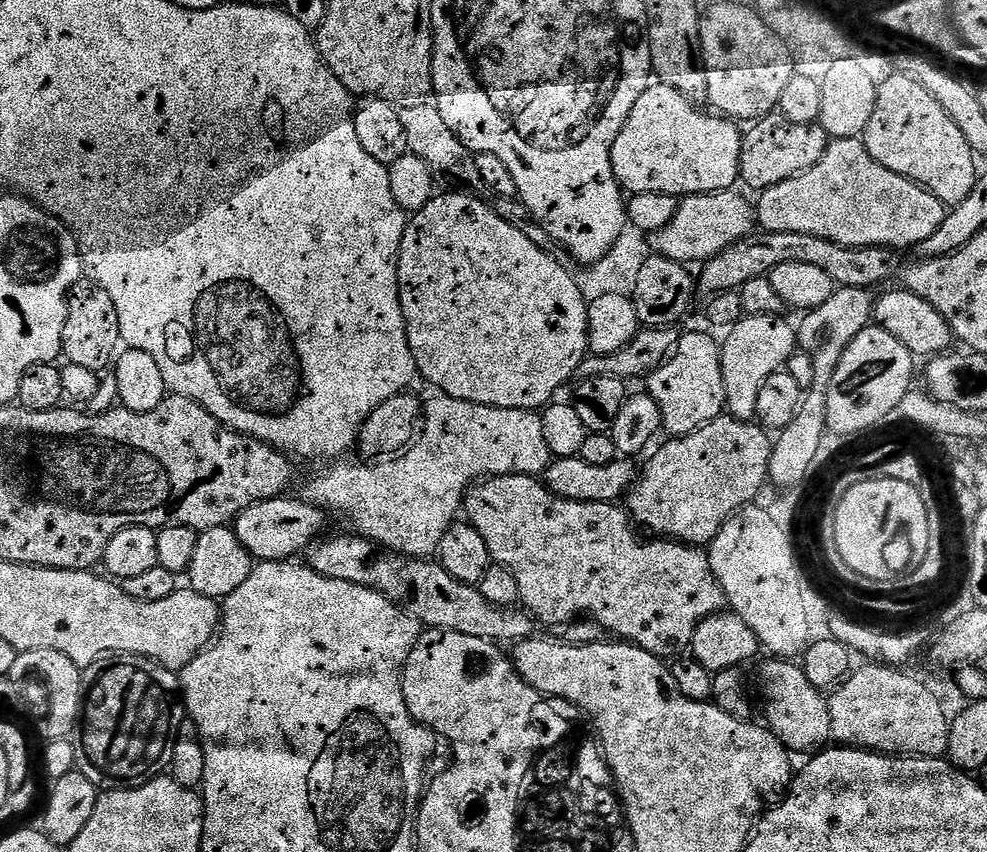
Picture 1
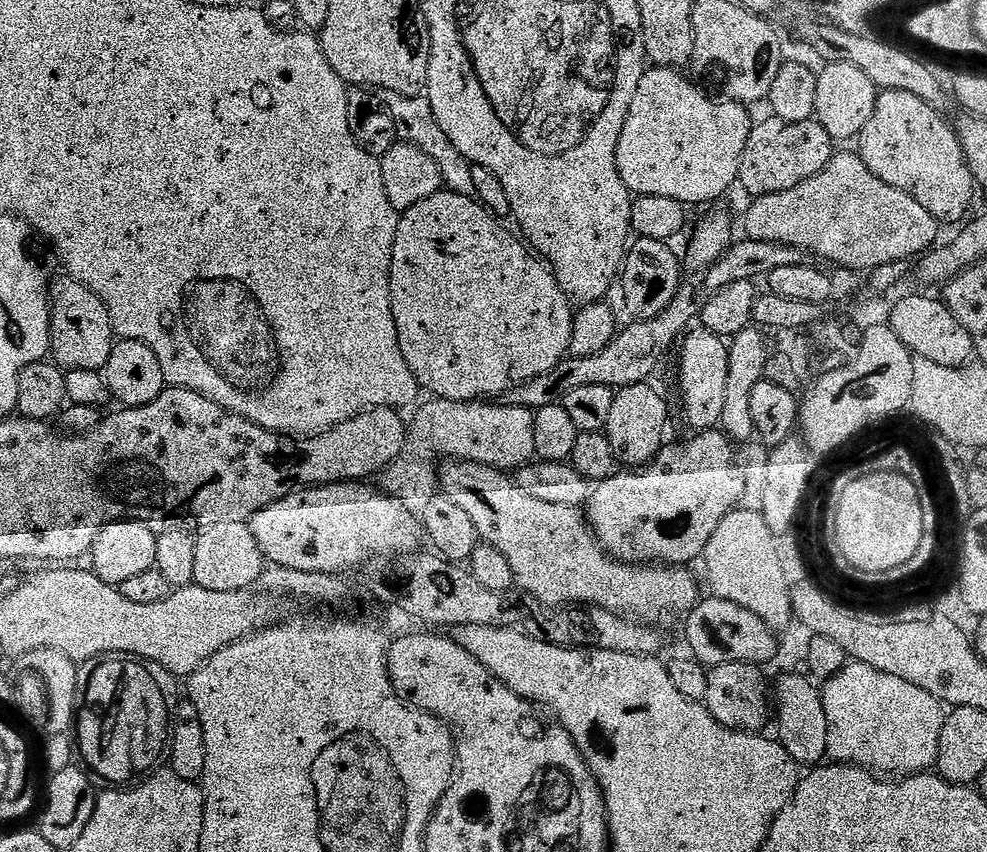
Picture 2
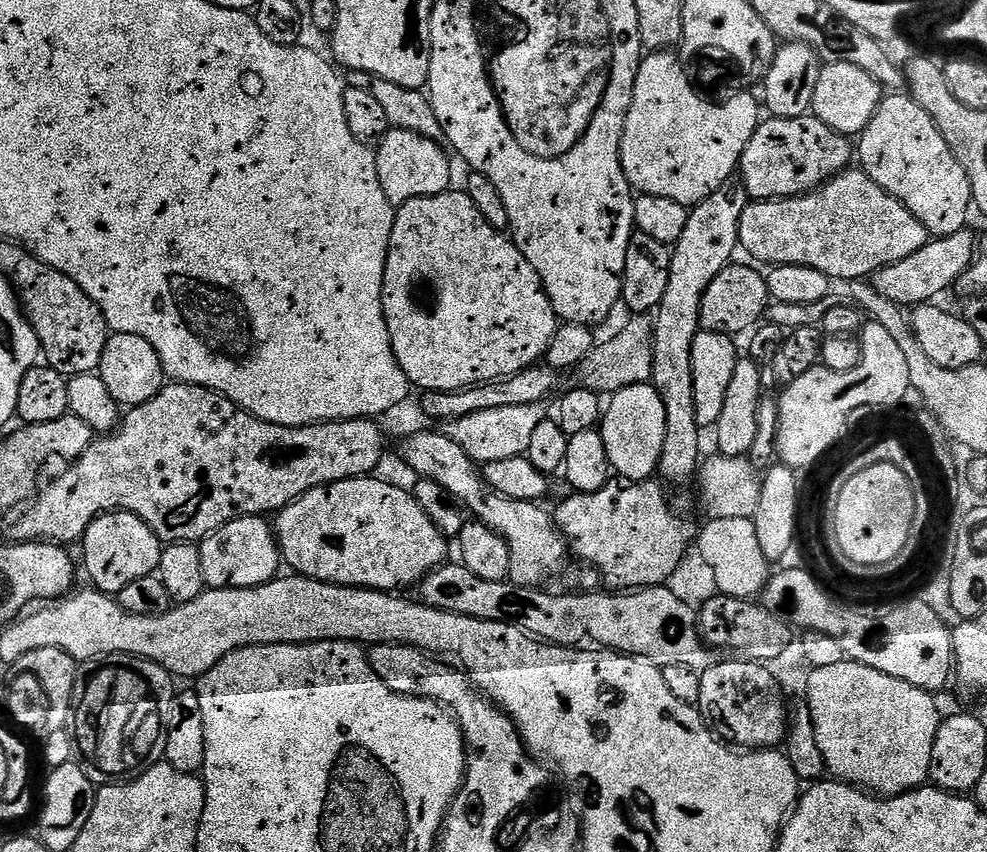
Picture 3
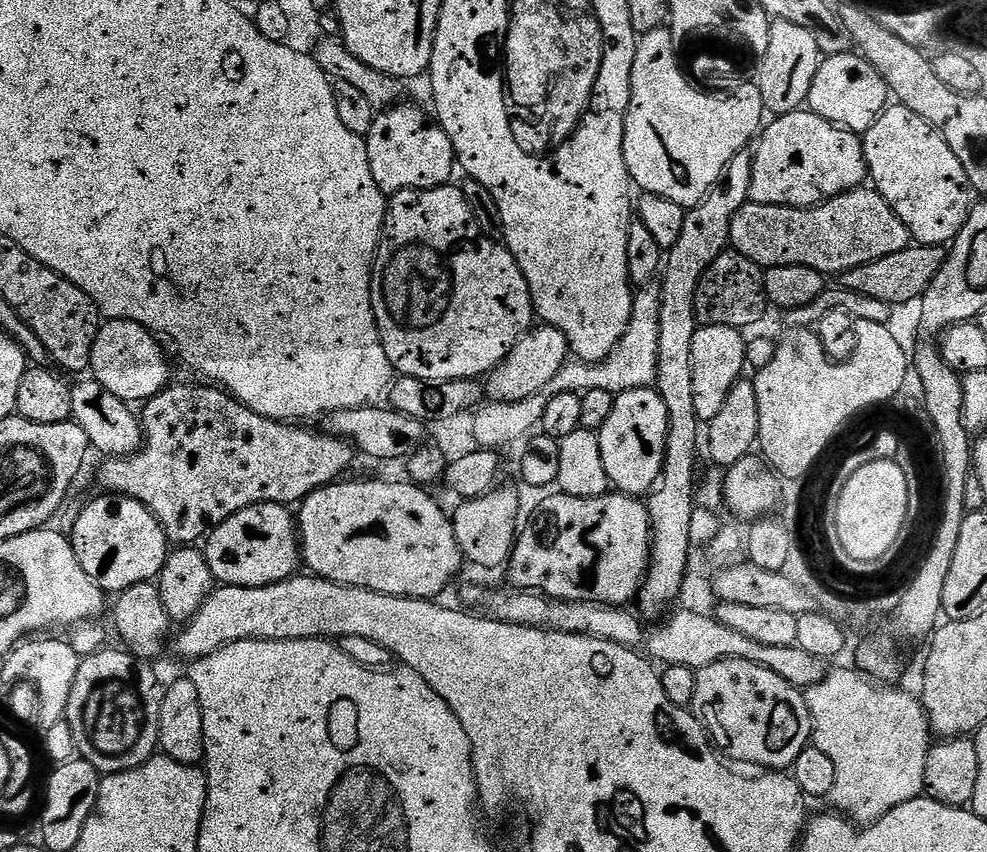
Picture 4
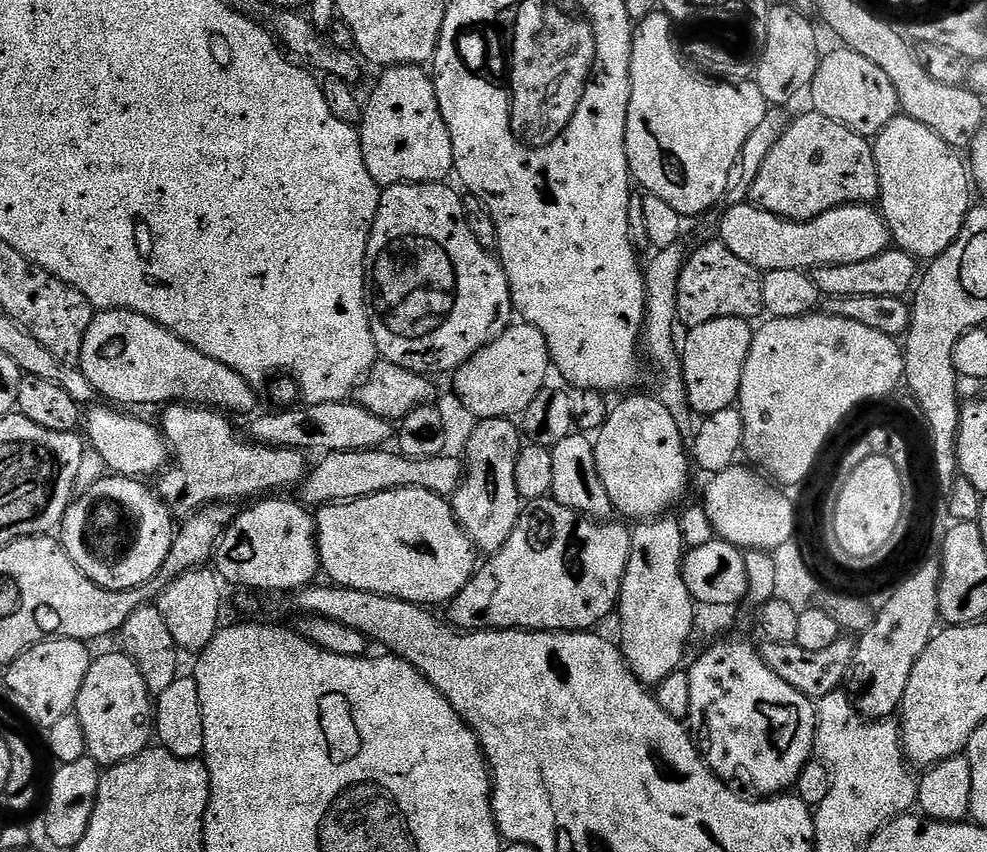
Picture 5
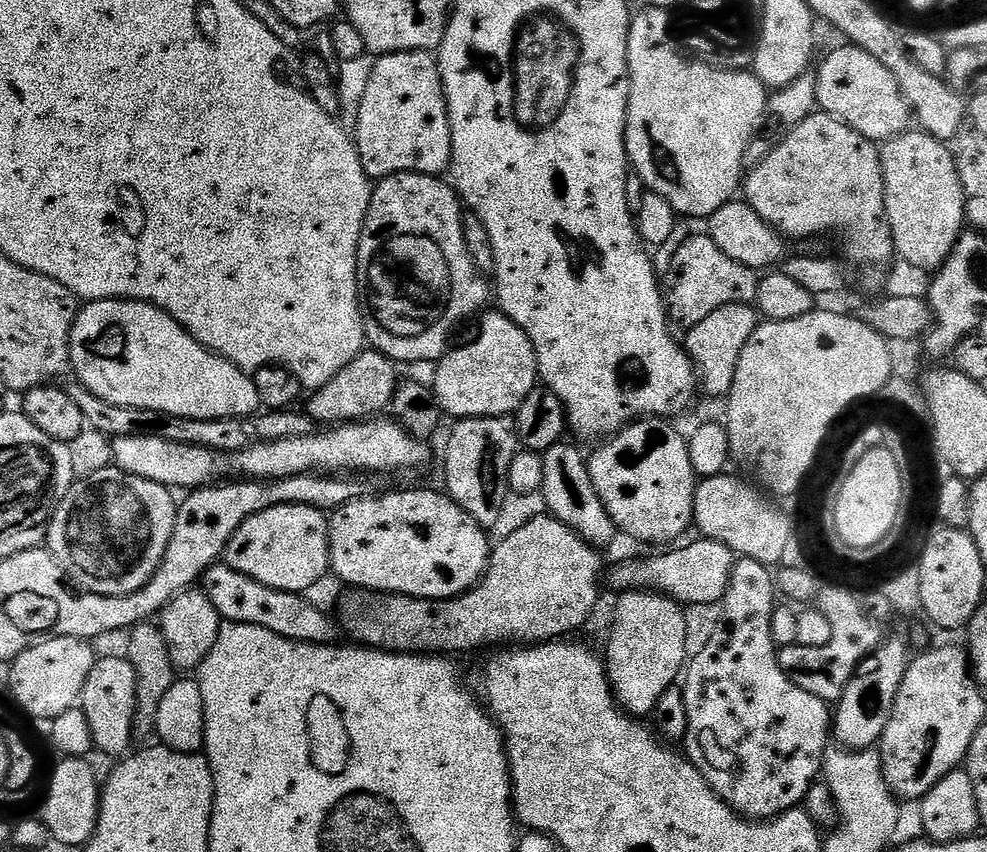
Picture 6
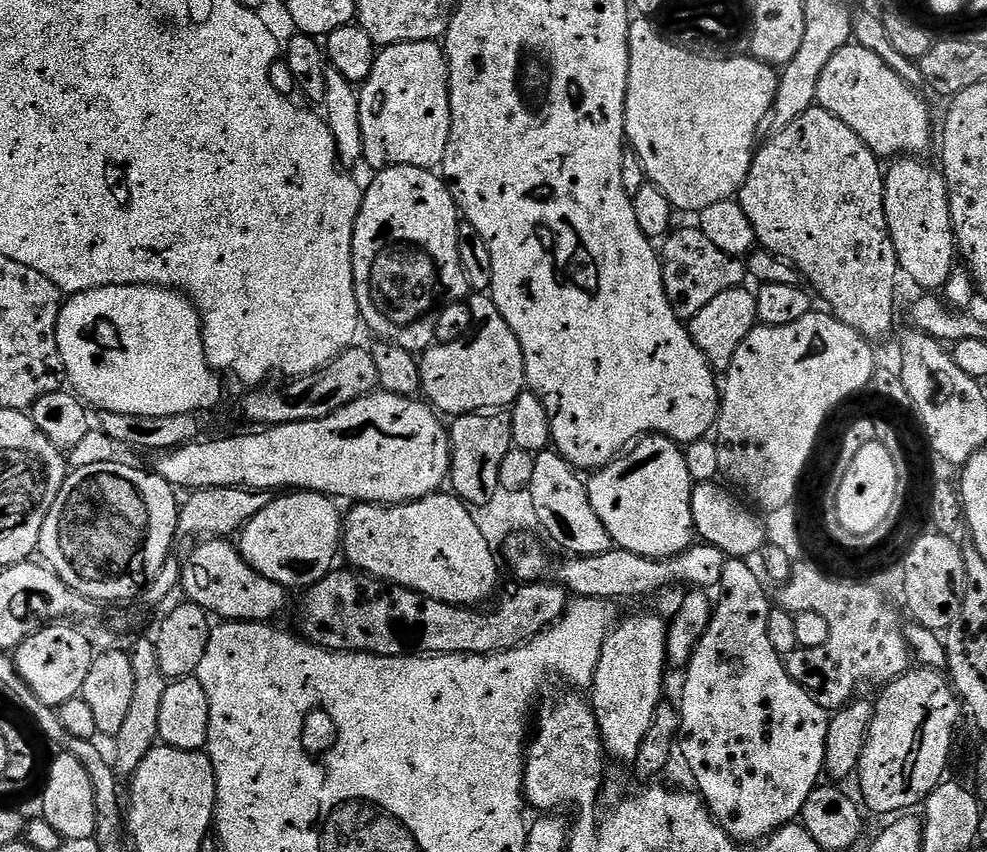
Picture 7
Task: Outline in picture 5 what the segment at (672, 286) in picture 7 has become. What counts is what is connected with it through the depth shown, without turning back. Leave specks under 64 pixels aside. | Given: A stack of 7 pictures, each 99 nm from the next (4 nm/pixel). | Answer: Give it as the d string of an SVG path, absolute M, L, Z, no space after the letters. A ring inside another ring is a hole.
M712 238L709 244L687 253L684 269L678 278L678 306L676 319L685 329L702 326L702 322L714 322L714 318L742 318L755 321L756 315L764 312L760 269L742 262L742 258L726 250L719 239Z

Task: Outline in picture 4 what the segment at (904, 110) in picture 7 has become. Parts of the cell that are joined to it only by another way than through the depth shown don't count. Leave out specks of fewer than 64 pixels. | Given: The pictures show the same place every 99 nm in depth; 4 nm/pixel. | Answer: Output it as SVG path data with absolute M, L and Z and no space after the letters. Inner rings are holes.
M847 52L837 56L824 56L818 74L814 74L814 86L810 86L807 107L814 114L826 118L848 132L863 134L874 126L877 118L890 104L890 93L886 82L870 66L870 62L859 54Z

